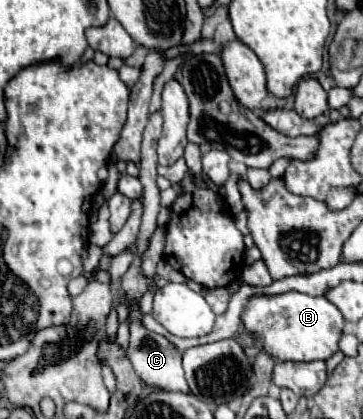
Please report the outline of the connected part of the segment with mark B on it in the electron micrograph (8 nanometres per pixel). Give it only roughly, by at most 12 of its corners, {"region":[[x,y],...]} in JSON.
{"region":[[299,291],[257,295],[241,321],[277,361],[339,351],[341,311]]}

